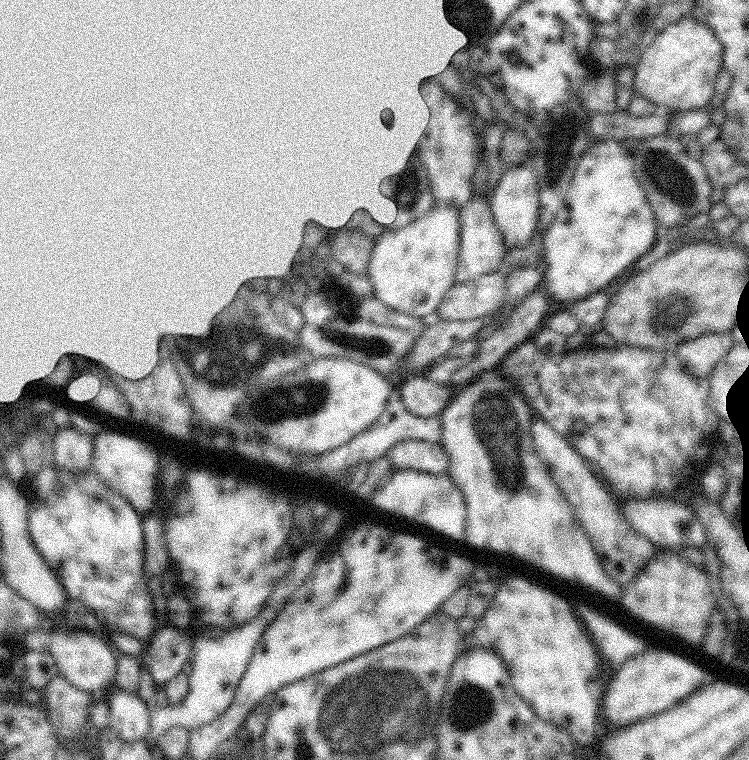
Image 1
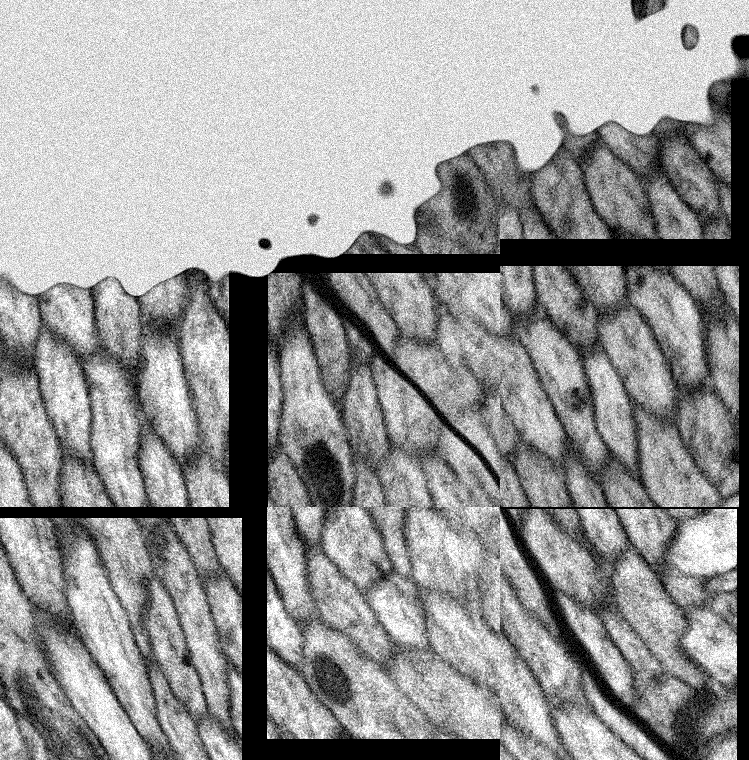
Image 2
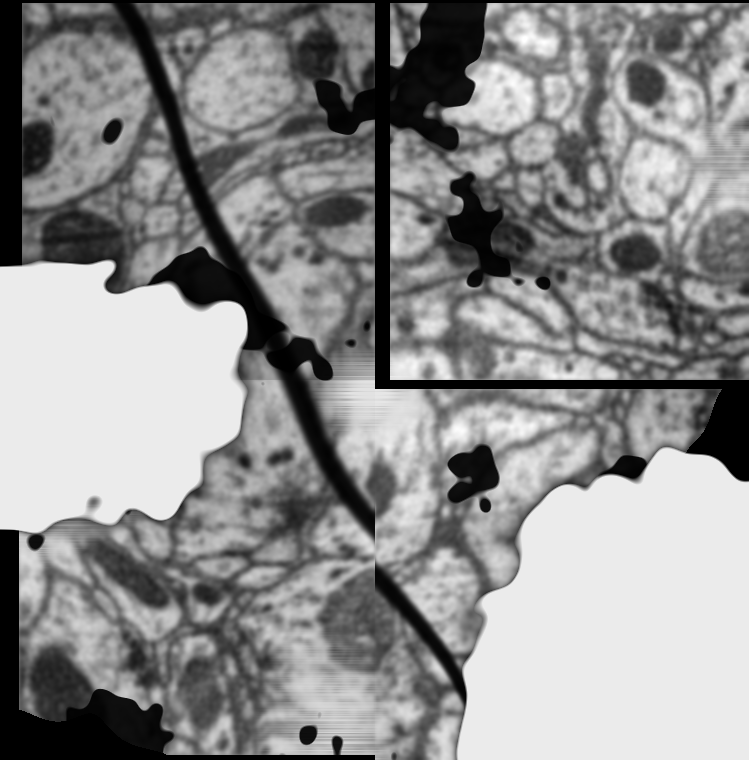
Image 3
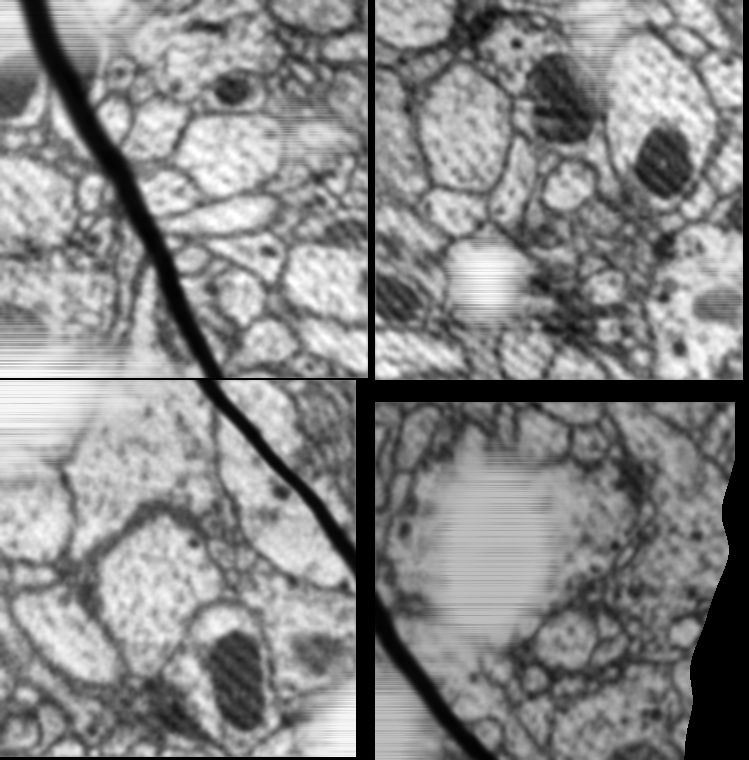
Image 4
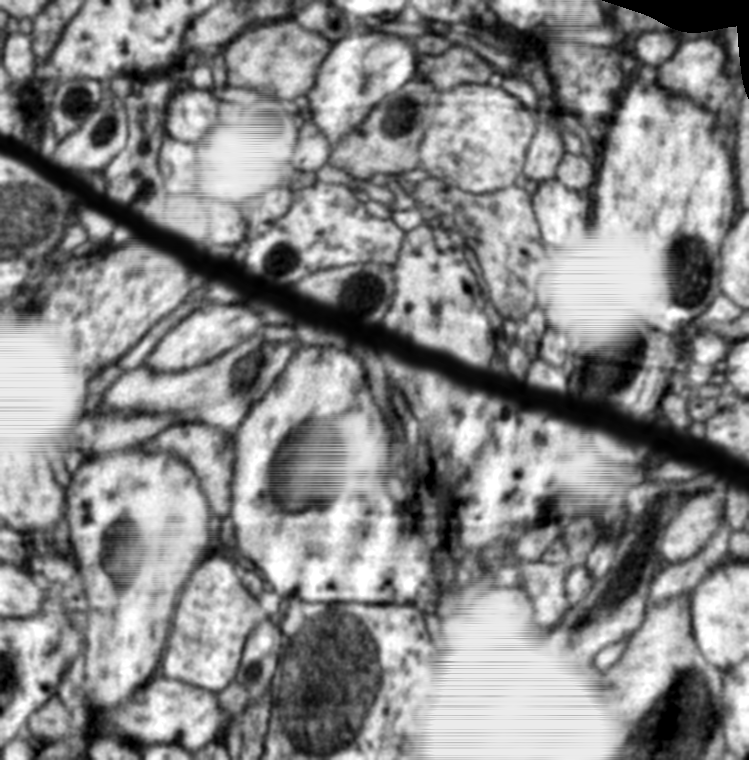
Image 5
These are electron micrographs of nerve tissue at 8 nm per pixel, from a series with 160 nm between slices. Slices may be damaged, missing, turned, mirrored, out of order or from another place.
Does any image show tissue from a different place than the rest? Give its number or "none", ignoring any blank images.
2

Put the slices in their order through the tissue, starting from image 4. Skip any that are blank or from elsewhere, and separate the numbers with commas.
4, 1, 5, 3

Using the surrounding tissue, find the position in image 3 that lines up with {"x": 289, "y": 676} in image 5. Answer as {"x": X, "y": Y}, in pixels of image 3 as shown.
{"x": 384, "y": 633}

